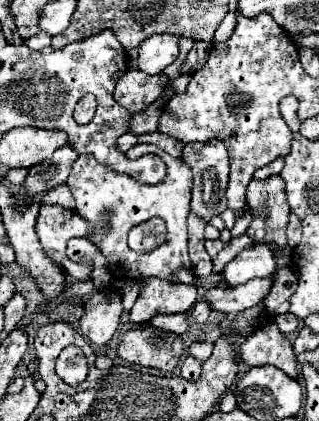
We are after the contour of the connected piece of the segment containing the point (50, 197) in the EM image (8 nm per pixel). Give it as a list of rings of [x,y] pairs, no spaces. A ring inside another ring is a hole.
[[[61,184],[61,186],[55,186],[53,190],[49,190],[43,196],[43,202],[45,204],[57,204],[57,206],[63,206],[63,208],[69,208],[69,210],[75,208],[75,200],[73,200],[67,184]]]

